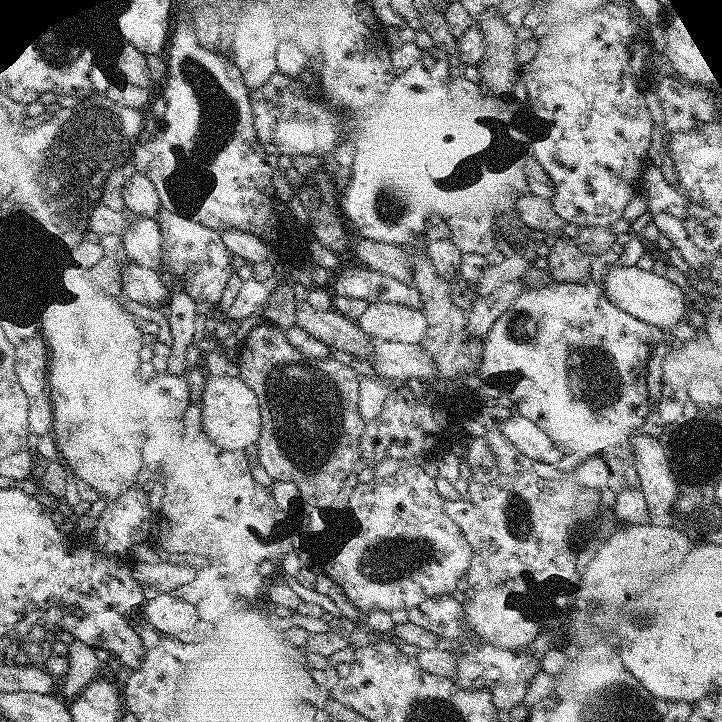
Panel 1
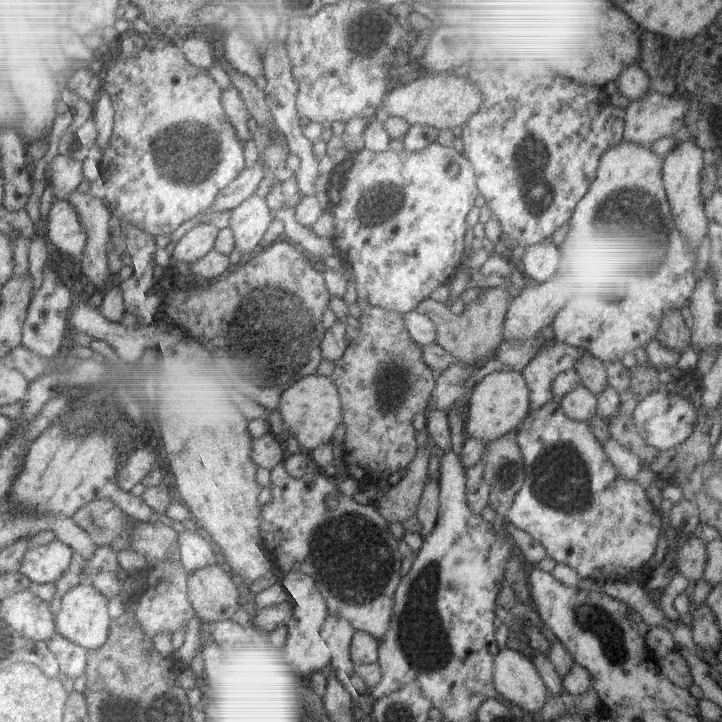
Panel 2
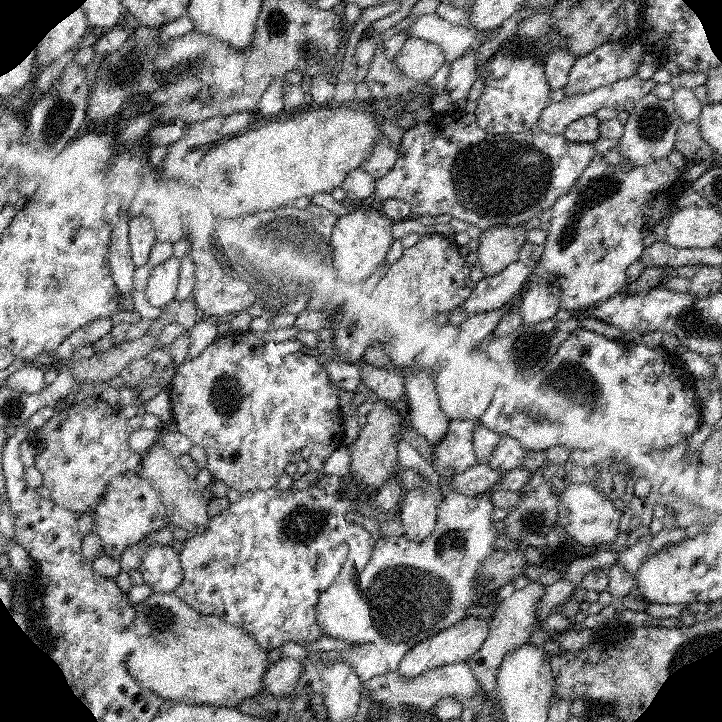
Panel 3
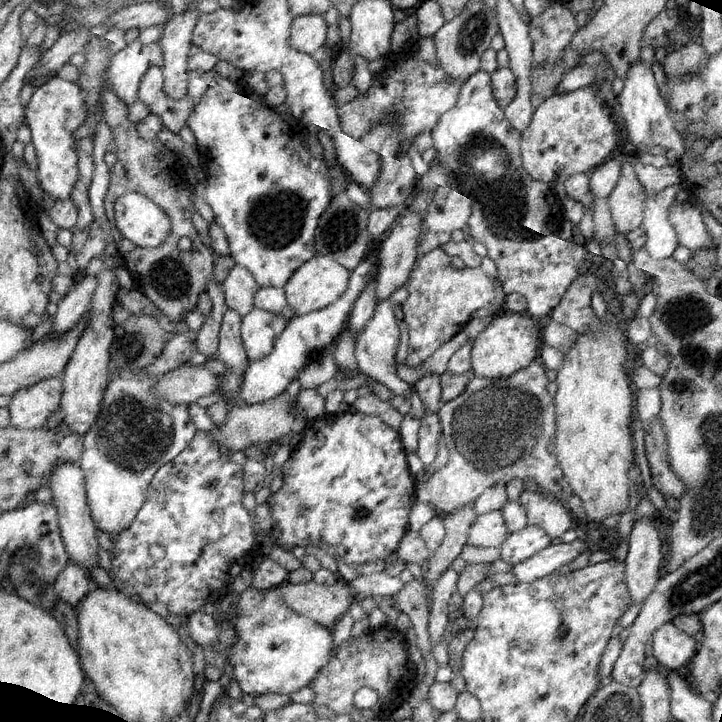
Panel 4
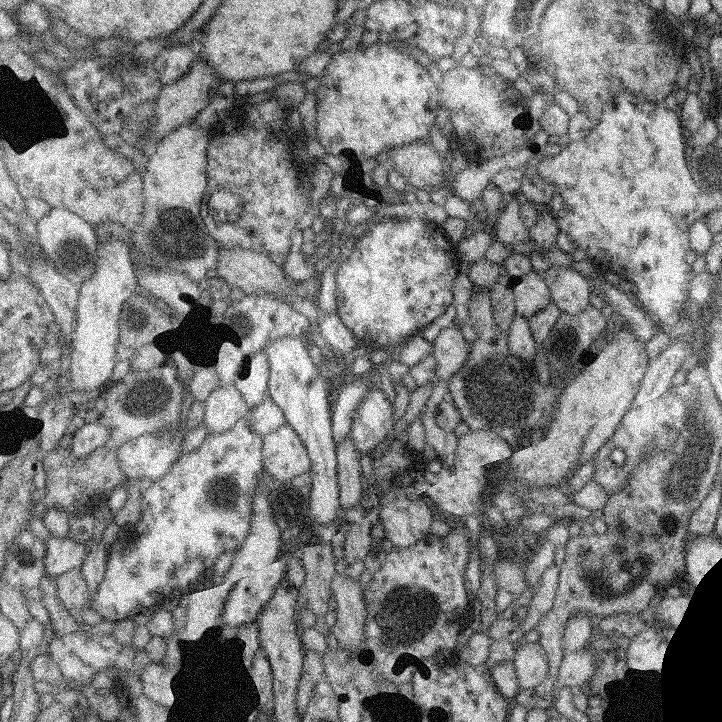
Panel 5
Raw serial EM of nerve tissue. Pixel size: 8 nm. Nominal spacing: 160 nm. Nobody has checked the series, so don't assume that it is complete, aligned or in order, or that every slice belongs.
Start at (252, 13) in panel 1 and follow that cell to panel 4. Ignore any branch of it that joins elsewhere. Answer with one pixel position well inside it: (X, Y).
(372, 20)

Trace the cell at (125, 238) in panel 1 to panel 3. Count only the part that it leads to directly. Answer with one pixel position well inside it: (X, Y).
(624, 95)

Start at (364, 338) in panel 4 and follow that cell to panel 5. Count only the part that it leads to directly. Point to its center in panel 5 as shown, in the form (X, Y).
(372, 423)

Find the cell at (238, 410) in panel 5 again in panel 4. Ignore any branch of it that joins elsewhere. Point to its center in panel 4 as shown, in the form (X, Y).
(240, 287)

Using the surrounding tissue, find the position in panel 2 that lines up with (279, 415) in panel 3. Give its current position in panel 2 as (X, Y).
(424, 235)

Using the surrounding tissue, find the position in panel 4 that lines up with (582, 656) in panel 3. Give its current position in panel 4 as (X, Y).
(17, 274)

